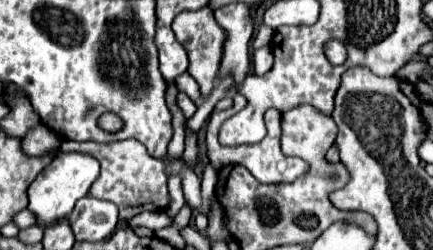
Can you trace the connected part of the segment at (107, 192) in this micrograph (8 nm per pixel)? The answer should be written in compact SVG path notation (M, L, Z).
M169 83L166 91L166 104L172 114L173 136L168 144L167 155L164 158L150 158L144 154L144 148L138 146L134 140L122 140L122 142L108 142L100 144L94 140L86 142L72 142L72 140L62 140L60 150L62 152L82 152L88 156L94 156L100 162L100 178L92 184L90 196L98 200L108 200L114 202L120 210L120 220L126 222L134 218L136 214L144 210L166 210L170 204L170 194L166 186L166 166L169 162L180 157L184 151L184 123L186 121L182 111L176 104L178 89L174 83Z

